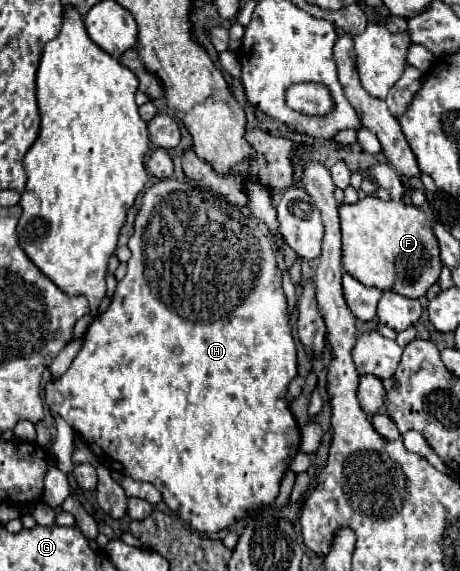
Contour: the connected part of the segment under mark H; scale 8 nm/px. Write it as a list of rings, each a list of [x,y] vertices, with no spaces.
[[[164,179],[150,185],[142,195],[142,205],[136,215],[134,233],[130,235],[128,247],[132,257],[128,261],[128,273],[112,295],[110,307],[100,313],[84,335],[84,345],[68,371],[58,379],[50,379],[44,387],[46,403],[52,417],[62,417],[92,449],[100,465],[120,471],[134,481],[152,483],[164,497],[164,503],[176,511],[192,529],[200,533],[216,533],[228,529],[236,521],[244,519],[250,511],[268,507],[276,501],[280,481],[290,467],[292,457],[300,451],[300,427],[290,413],[286,399],[288,383],[296,377],[296,345],[292,339],[292,327],[288,321],[288,303],[282,291],[282,273],[278,259],[272,249],[272,241],[254,221],[244,207],[234,207],[226,199],[212,195],[208,189],[182,183],[176,179]]]

